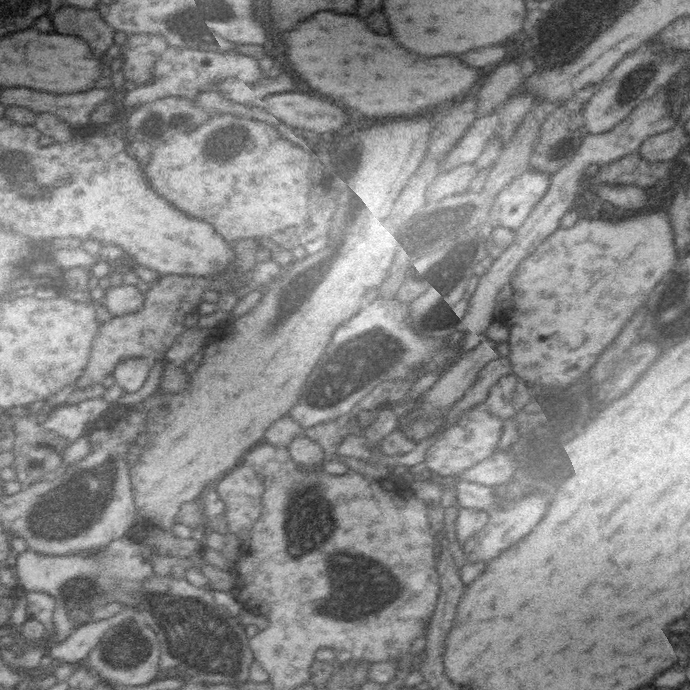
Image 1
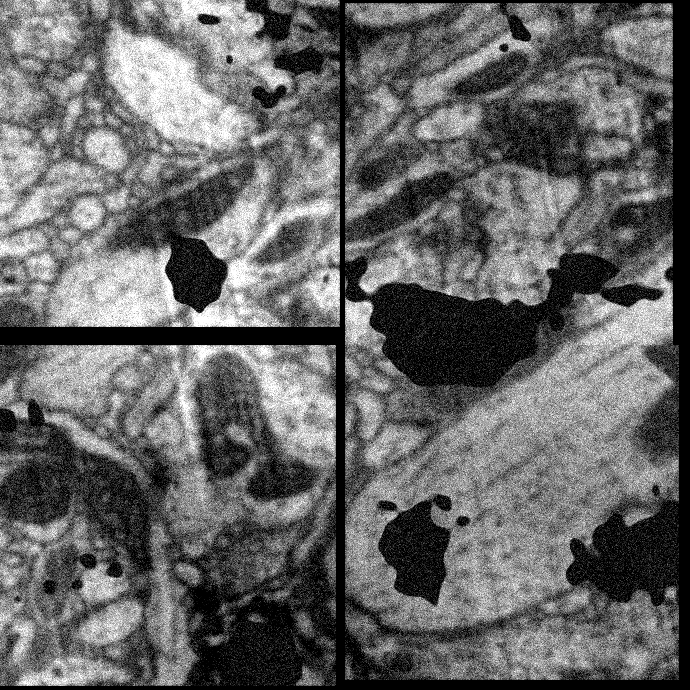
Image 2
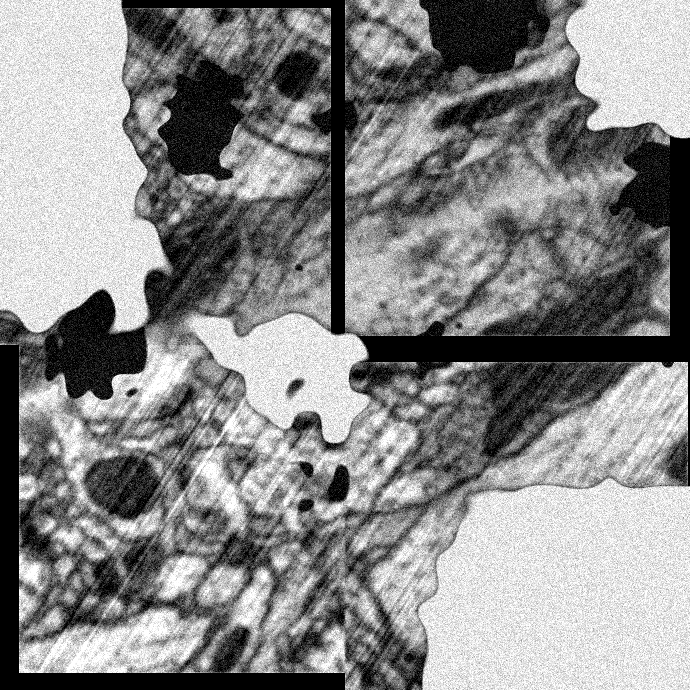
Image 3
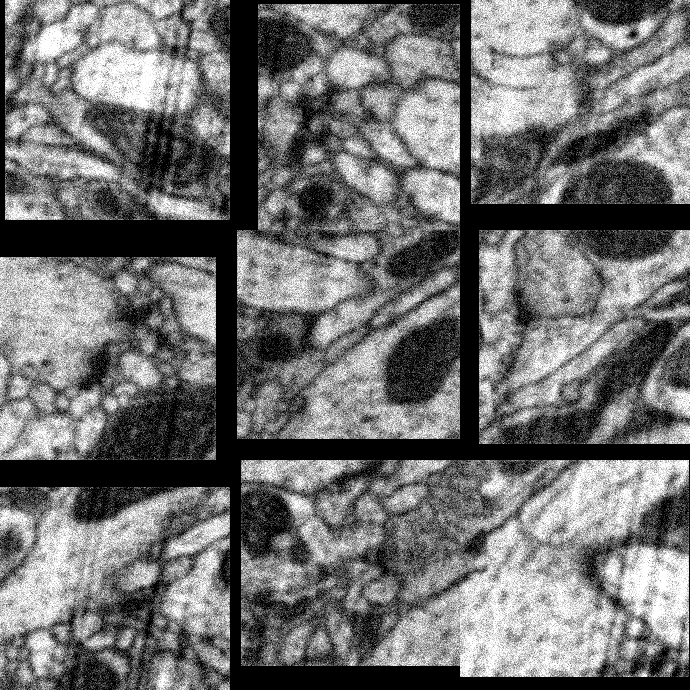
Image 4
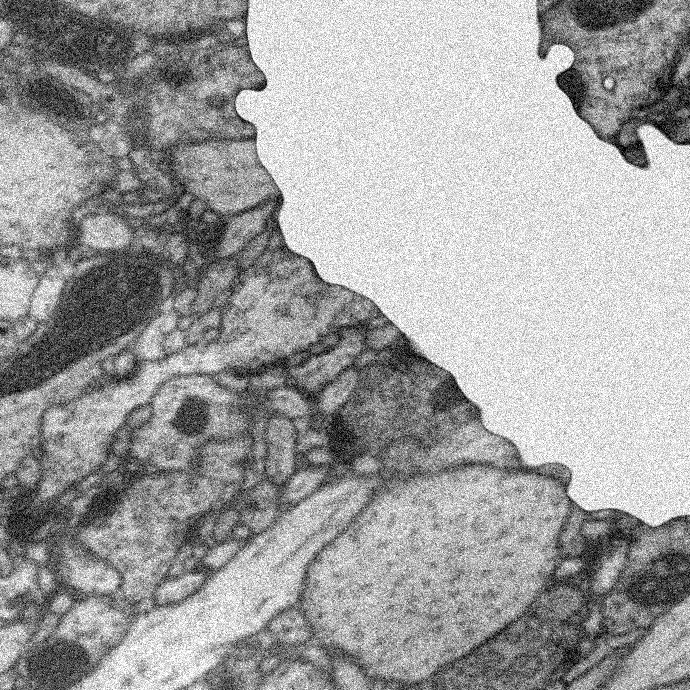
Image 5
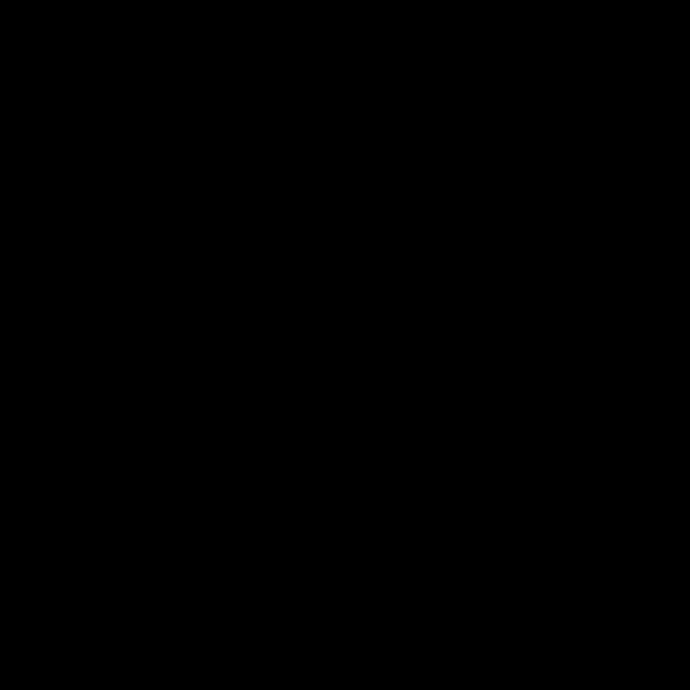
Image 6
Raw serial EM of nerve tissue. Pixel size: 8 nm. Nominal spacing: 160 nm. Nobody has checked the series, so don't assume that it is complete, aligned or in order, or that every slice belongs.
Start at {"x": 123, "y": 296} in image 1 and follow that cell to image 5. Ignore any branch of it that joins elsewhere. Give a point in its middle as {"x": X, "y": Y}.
{"x": 104, "y": 232}

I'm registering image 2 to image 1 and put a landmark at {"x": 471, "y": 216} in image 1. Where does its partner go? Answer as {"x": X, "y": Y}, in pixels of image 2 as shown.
{"x": 410, "y": 125}

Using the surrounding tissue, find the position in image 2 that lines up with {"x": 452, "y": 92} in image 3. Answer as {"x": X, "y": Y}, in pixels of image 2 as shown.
{"x": 404, "y": 71}

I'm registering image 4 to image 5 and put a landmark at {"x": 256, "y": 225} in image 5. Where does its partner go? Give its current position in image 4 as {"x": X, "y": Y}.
{"x": 327, "y": 342}

